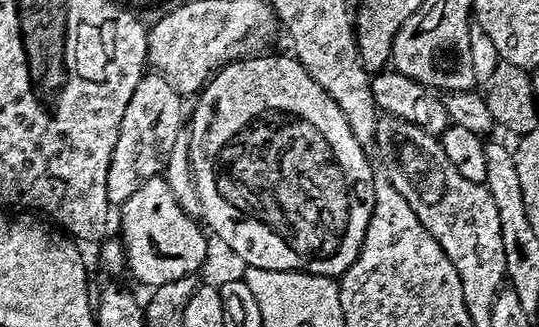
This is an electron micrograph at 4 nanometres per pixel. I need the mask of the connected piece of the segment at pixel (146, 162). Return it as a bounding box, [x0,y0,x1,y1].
[105,72,185,207]

